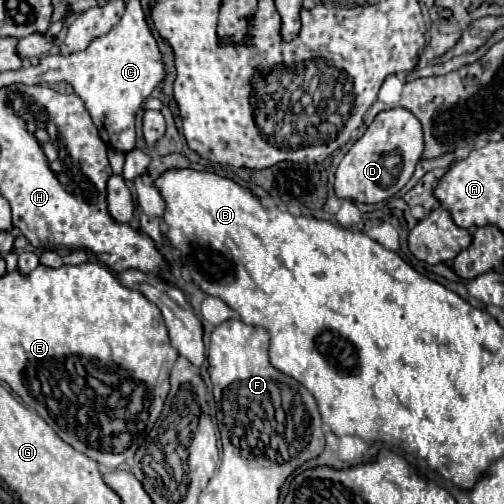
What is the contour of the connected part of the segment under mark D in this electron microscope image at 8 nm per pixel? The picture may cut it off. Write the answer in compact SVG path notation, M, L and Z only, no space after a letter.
M405 108L381 112L367 132L351 146L335 172L335 194L343 200L379 204L395 196L413 176L423 154L423 132L419 120Z

